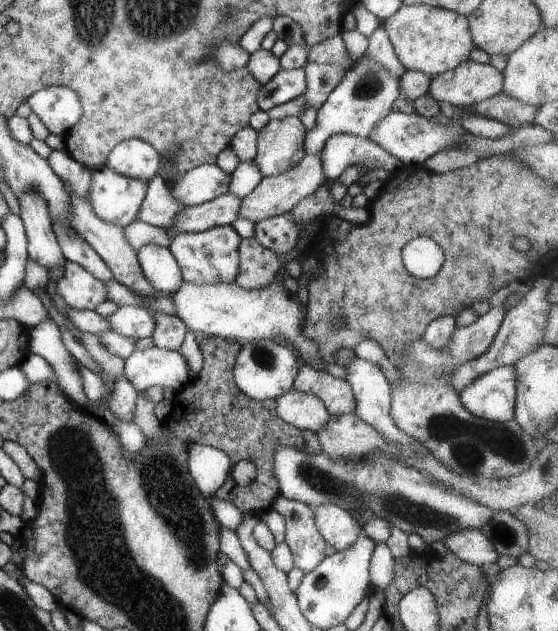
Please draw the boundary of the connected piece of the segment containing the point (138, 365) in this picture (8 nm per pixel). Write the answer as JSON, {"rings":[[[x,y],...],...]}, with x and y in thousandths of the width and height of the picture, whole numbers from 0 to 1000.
{"rings":[[[278,548],[240,553],[238,559],[222,571],[220,596],[237,609],[242,620],[260,620],[283,610],[289,615],[305,613],[317,621],[339,602],[330,569],[315,556],[299,556]]]}

